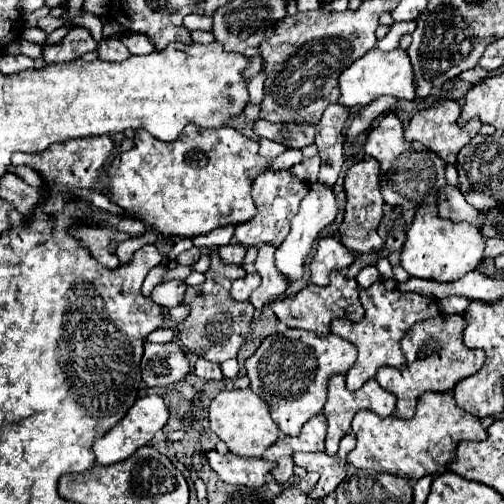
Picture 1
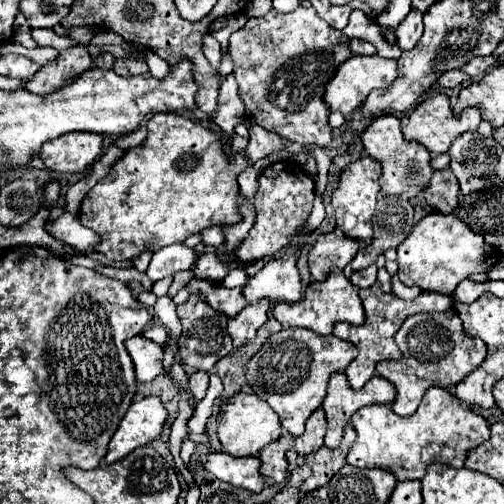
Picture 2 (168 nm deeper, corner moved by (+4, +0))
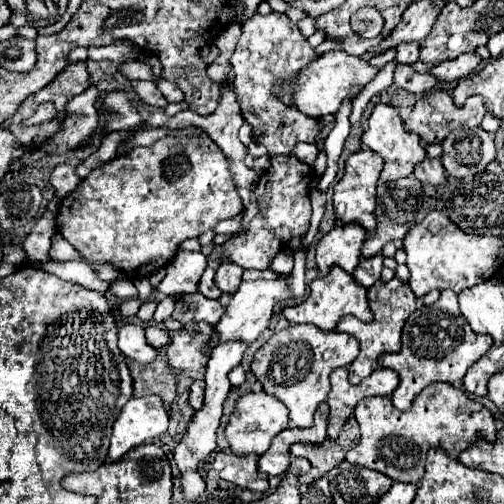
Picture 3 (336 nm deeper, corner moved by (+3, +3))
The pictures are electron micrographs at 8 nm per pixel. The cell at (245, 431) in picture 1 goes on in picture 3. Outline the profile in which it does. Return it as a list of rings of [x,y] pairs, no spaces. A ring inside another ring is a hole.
[[[250,392],[236,400],[234,412],[230,416],[230,422],[226,426],[226,440],[236,456],[246,456],[250,452],[264,454],[270,448],[272,438],[282,432],[288,426],[288,408],[274,396],[268,396],[266,392]]]

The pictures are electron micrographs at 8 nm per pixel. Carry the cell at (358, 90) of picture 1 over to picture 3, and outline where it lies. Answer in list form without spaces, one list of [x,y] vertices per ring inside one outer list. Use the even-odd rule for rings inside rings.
[[[340,50],[336,52],[326,52],[322,54],[318,60],[310,62],[296,78],[296,84],[290,90],[278,90],[276,96],[280,102],[284,102],[286,106],[294,106],[296,110],[300,110],[302,114],[310,116],[310,118],[322,118],[326,114],[336,114],[340,104],[350,96],[350,92],[354,88],[364,88],[376,74],[378,74],[378,66],[368,64],[362,58],[350,56],[350,54],[342,54]]]

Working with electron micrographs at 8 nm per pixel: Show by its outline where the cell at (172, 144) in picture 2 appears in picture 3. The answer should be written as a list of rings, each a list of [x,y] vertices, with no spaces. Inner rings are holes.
[[[166,136],[152,146],[135,147],[94,168],[60,204],[56,214],[60,236],[66,238],[88,264],[112,264],[128,278],[154,274],[178,254],[184,240],[198,238],[218,222],[234,218],[244,210],[224,154],[206,136]]]

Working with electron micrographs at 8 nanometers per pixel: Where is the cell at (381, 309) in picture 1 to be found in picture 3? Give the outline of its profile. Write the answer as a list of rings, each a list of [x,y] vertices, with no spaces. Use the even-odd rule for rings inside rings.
[[[394,278],[390,282],[376,282],[372,288],[368,288],[368,302],[370,302],[370,308],[374,312],[374,320],[370,324],[364,324],[364,322],[360,322],[358,318],[352,318],[352,316],[344,316],[338,322],[338,326],[336,326],[338,332],[348,332],[348,334],[352,334],[360,342],[360,356],[348,366],[352,384],[358,384],[362,378],[366,378],[368,374],[372,374],[378,368],[380,354],[384,354],[384,352],[398,352],[400,350],[402,326],[404,326],[406,318],[416,308],[422,306],[422,302],[414,296],[410,286],[404,284],[400,278]]]

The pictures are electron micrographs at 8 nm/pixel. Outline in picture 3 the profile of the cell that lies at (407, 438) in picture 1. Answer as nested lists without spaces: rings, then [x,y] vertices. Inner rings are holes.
[[[452,384],[426,386],[414,398],[414,406],[406,412],[394,408],[388,396],[372,396],[356,406],[354,416],[360,424],[362,438],[346,454],[346,460],[382,472],[394,482],[420,482],[424,476],[426,452],[434,446],[444,448],[450,458],[458,458],[460,452],[478,440],[478,436],[484,436],[486,440],[496,438],[492,412]]]

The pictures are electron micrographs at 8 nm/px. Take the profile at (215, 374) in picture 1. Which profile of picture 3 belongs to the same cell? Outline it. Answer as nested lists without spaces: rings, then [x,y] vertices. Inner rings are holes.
[[[194,380],[194,384],[190,386],[190,400],[188,404],[192,406],[192,410],[200,410],[204,406],[204,380]]]

